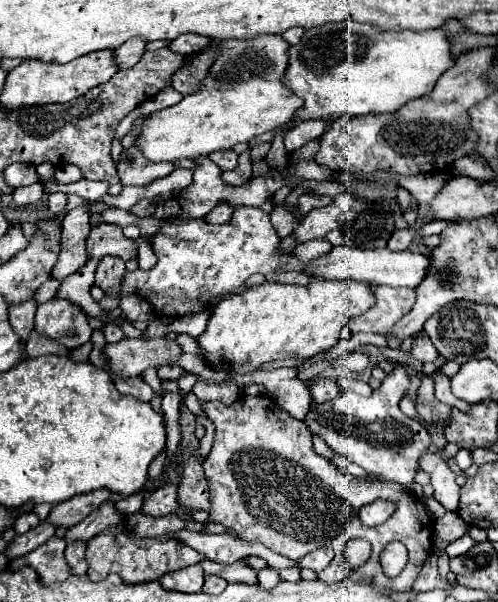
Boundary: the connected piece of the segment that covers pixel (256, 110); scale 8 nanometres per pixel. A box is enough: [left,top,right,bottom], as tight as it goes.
[134,35,302,161]

